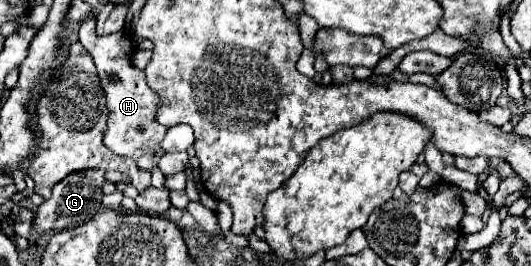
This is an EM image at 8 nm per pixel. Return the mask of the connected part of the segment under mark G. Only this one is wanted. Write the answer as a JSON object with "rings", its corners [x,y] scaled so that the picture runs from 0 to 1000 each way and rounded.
{"rings":[[[151,643],[151,658],[128,658],[128,673],[121,673],[121,688],[109,688],[98,718],[98,741],[87,748],[68,786],[60,861],[56,861],[56,891],[53,891],[56,929],[68,921],[79,868],[117,868],[117,861],[143,853],[143,846],[173,823],[173,808],[192,771],[192,733],[196,733],[192,688],[196,688],[196,643]]]}

